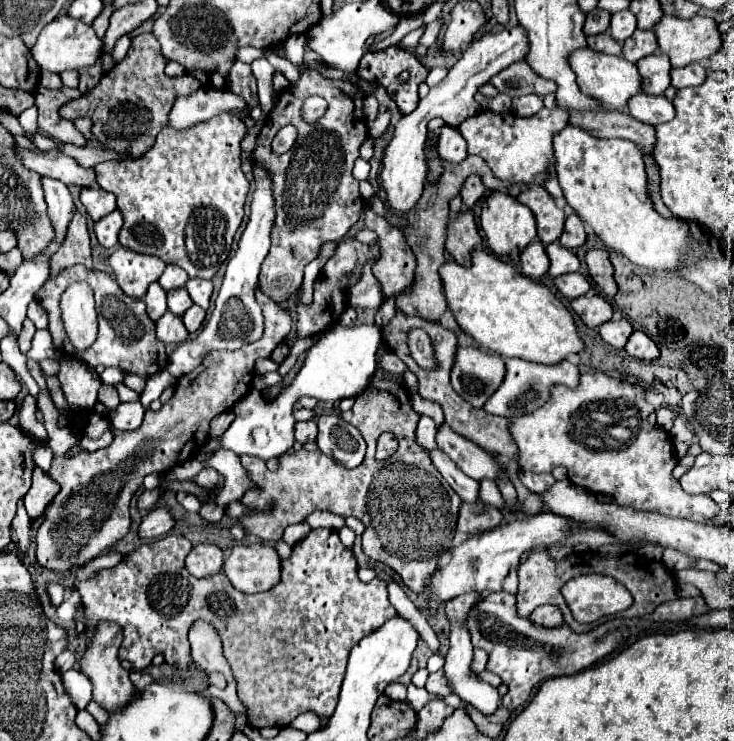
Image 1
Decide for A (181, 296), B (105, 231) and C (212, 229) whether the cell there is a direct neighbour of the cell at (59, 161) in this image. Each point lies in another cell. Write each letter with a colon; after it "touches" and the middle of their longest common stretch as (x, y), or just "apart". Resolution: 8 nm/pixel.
A: apart
B: apart
C: touches (96, 176)

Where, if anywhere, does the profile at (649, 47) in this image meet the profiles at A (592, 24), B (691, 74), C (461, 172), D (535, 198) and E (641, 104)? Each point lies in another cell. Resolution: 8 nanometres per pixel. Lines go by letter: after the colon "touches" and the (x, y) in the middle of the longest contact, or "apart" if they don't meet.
A: apart
B: apart
C: apart
D: apart
E: apart

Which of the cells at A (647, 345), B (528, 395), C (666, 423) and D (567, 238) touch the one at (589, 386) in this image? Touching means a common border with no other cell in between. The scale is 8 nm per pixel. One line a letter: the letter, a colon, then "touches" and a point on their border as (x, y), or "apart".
A: apart
B: touches (549, 399)
C: touches (662, 428)
D: apart

